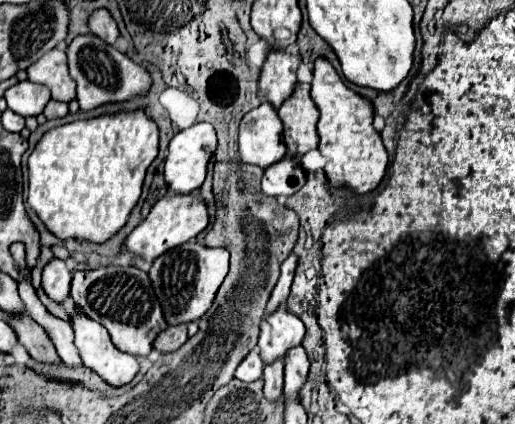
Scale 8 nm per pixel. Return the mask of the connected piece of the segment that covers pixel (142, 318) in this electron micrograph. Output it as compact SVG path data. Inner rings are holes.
M111 264L89 272L73 272L71 298L87 316L99 320L99 324L109 330L113 344L127 354L147 356L153 350L155 336L169 326L167 320L163 320L163 308L151 288L147 272L137 266Z

